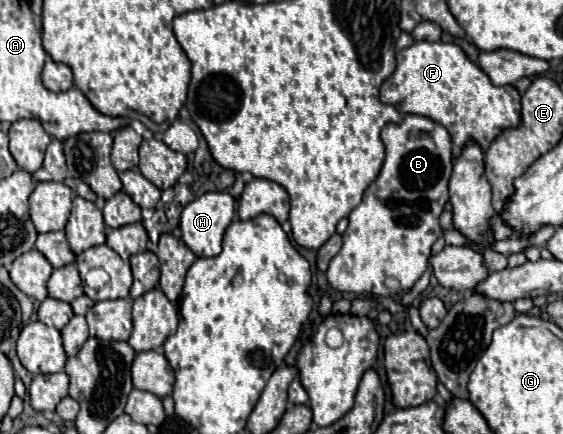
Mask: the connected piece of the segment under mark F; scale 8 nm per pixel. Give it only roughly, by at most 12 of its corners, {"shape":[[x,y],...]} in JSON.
{"shape":[[454,43],[398,51],[380,101],[444,125],[456,155],[520,123],[494,87]]}

